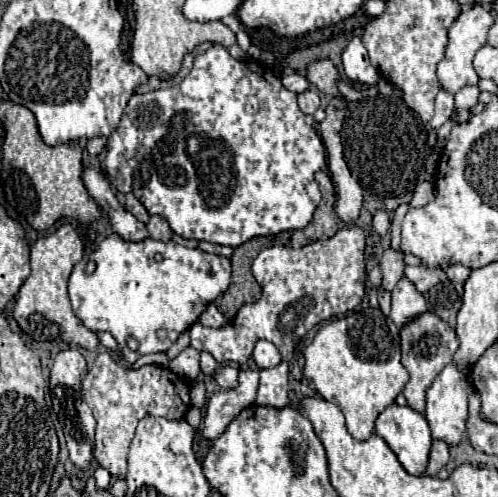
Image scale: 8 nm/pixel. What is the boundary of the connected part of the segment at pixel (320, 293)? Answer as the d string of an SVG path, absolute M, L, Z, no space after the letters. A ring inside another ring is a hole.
M351 224L341 228L333 238L323 242L311 242L303 246L299 252L287 246L273 246L259 252L253 262L253 276L259 282L263 296L255 304L245 304L233 322L215 330L207 328L201 322L195 322L189 328L191 346L207 350L213 354L217 362L237 362L245 364L253 354L253 346L257 340L271 340L279 352L283 354L283 364L273 370L261 372L257 404L283 408L289 404L287 398L287 360L293 354L297 342L307 332L305 318L309 322L323 322L331 316L345 314L353 310L365 292L365 230ZM313 310L313 314L311 314Z

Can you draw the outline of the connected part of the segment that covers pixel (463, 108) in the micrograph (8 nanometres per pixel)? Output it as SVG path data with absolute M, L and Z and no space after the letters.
M463 86L461 90L457 90L455 94L455 118L457 120L467 120L471 116L469 108L477 104L479 98L479 88L477 86Z

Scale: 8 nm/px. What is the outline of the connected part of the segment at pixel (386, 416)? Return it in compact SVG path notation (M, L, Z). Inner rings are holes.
M391 404L387 406L377 422L375 422L375 434L381 436L387 446L395 452L395 456L399 458L401 466L413 474L413 476L419 476L427 470L427 462L429 462L429 450L431 450L431 432L429 432L429 426L427 426L427 420L421 412L413 410L411 406L397 406L397 404Z

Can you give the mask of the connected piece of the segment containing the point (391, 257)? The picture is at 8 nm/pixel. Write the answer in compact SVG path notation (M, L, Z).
M387 248L379 266L383 270L383 288L385 290L393 290L395 284L399 282L399 278L403 276L403 268L405 268L405 260L403 260L403 250L393 250Z

